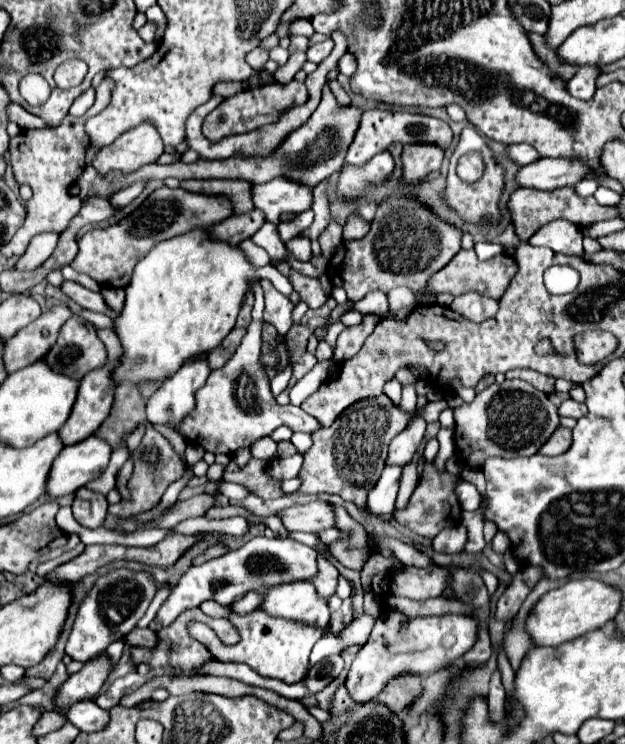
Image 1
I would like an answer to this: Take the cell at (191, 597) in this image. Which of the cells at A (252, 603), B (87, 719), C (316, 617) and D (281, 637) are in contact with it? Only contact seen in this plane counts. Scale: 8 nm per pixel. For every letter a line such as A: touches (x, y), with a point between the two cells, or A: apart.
A: touches (246, 594)
B: apart
C: touches (286, 583)
D: touches (215, 601)

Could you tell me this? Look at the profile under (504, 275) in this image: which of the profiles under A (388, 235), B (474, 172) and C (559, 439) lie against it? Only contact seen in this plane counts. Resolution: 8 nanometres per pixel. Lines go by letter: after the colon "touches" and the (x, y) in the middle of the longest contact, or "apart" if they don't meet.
A: touches (438, 271)
B: apart
C: apart

